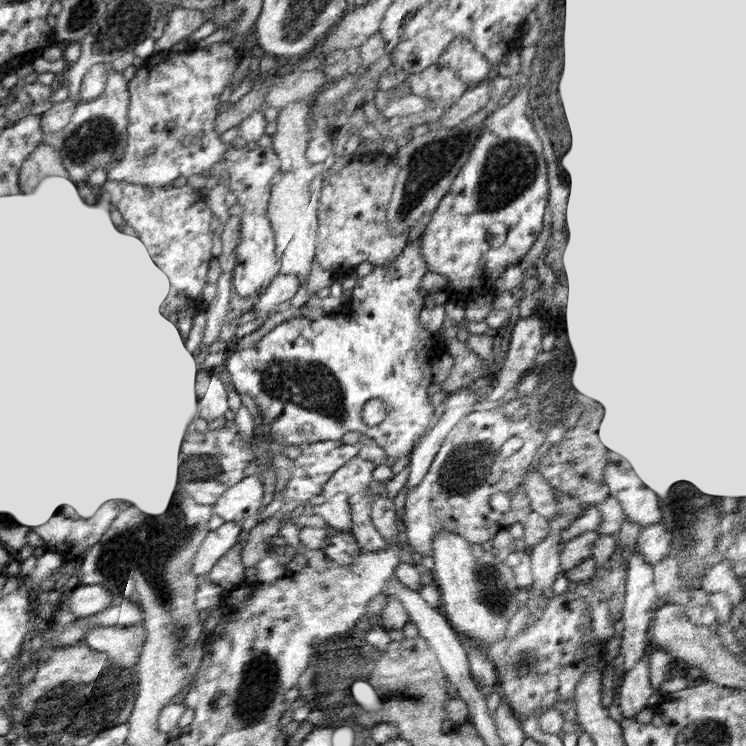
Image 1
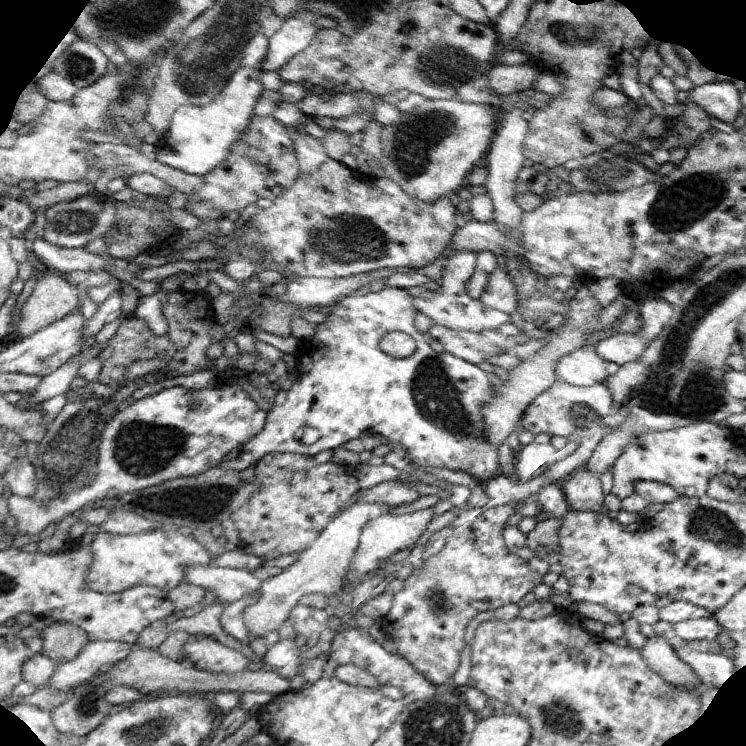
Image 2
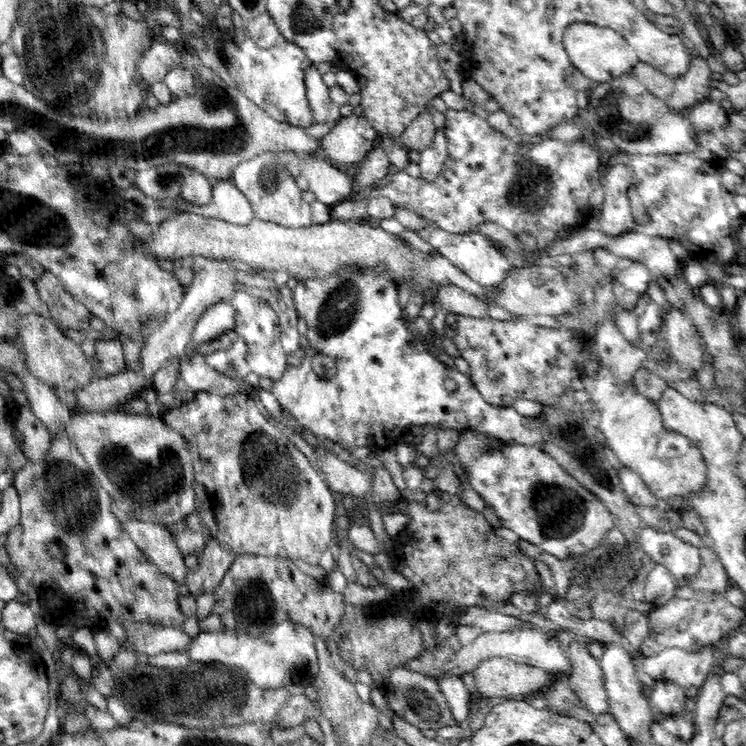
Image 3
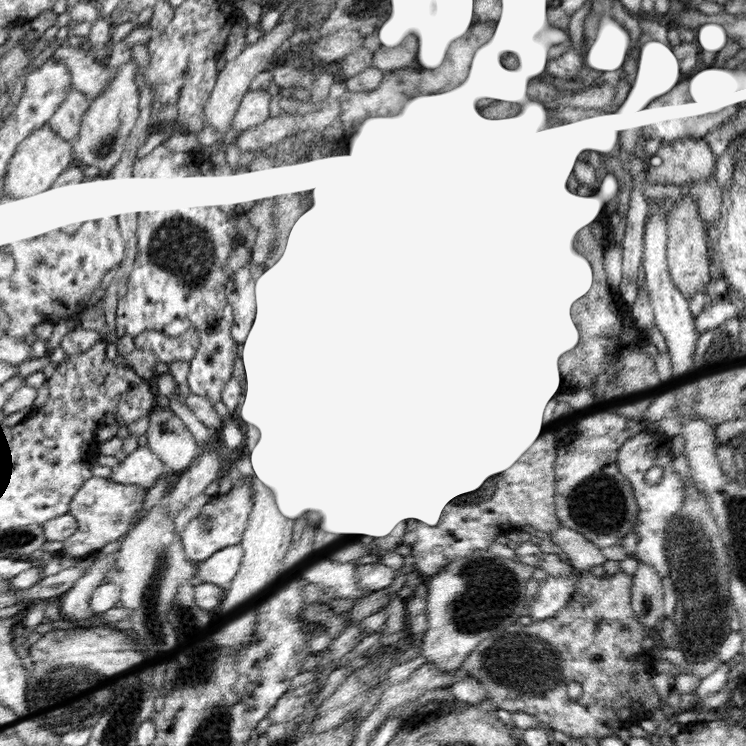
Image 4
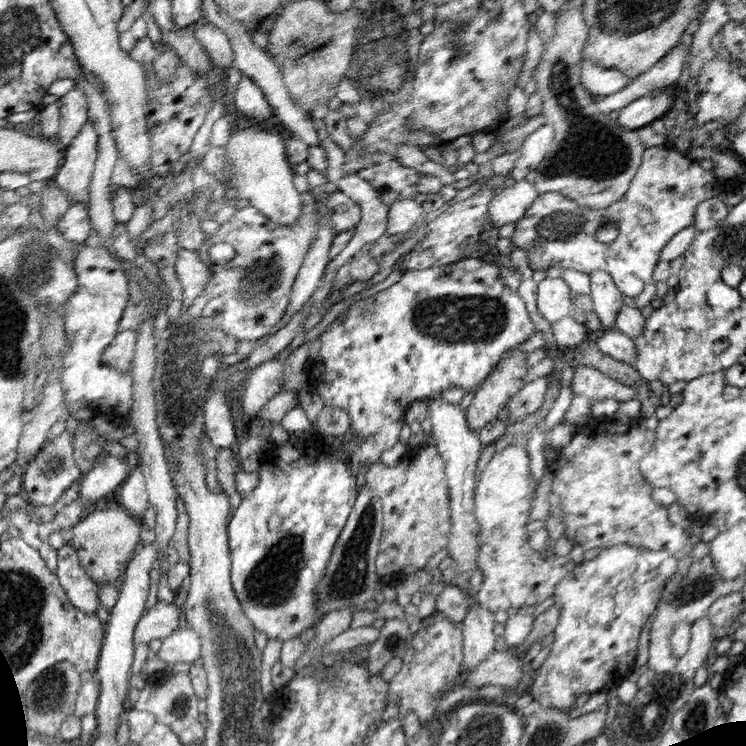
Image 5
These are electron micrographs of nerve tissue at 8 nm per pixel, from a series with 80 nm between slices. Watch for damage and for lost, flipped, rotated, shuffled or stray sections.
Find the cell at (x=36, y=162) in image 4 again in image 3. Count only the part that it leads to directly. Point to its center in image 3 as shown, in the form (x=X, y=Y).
(x=600, y=55)

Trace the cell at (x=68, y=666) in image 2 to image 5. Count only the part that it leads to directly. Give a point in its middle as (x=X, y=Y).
(x=387, y=742)

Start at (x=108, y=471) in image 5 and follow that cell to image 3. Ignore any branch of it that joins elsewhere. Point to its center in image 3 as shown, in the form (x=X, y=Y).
(x=457, y=696)

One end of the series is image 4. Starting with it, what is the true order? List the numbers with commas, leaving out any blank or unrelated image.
4, 3, 2, 1, 5

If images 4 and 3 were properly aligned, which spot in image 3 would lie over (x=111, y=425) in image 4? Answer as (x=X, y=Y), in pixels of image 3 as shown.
(x=366, y=86)

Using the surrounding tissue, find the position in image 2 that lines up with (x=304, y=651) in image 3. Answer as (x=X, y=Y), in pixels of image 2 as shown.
(x=182, y=160)

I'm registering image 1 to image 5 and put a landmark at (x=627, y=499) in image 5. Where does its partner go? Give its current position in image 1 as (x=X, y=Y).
(x=151, y=228)

